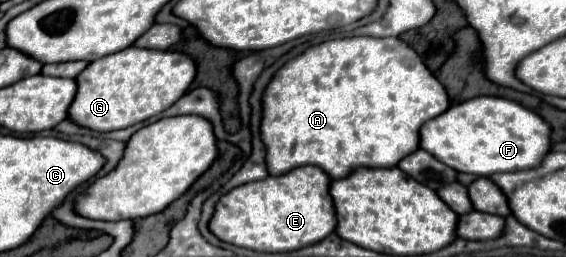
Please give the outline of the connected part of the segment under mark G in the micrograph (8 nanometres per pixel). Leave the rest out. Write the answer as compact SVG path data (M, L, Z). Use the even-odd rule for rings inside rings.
M156 23L134 43L136 47L92 61L76 79L78 93L76 101L72 101L72 109L68 111L70 119L94 131L116 131L166 111L188 91L196 75L196 63L192 57L180 51L158 51L170 49L180 39L182 29L178 25Z

